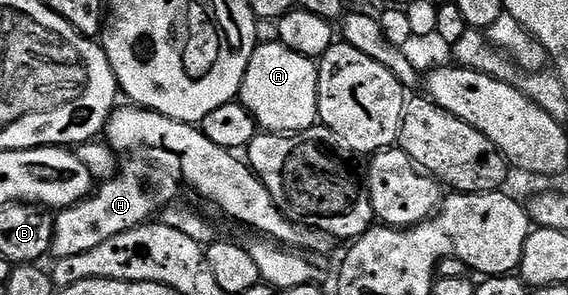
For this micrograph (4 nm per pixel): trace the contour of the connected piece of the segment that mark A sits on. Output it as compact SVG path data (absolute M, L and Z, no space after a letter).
M258 43L253 50L247 73L241 82L240 103L253 114L258 128L269 133L296 133L318 126L317 94L319 93L318 64L303 57L282 43Z

